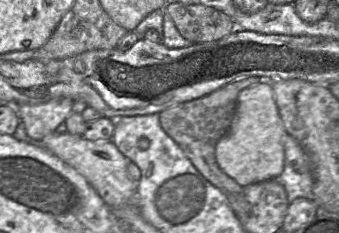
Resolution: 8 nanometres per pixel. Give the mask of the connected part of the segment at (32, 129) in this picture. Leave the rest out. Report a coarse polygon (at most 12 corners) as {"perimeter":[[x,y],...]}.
{"perimeter":[[62,97],[16,110],[28,137],[41,142],[66,121]]}

